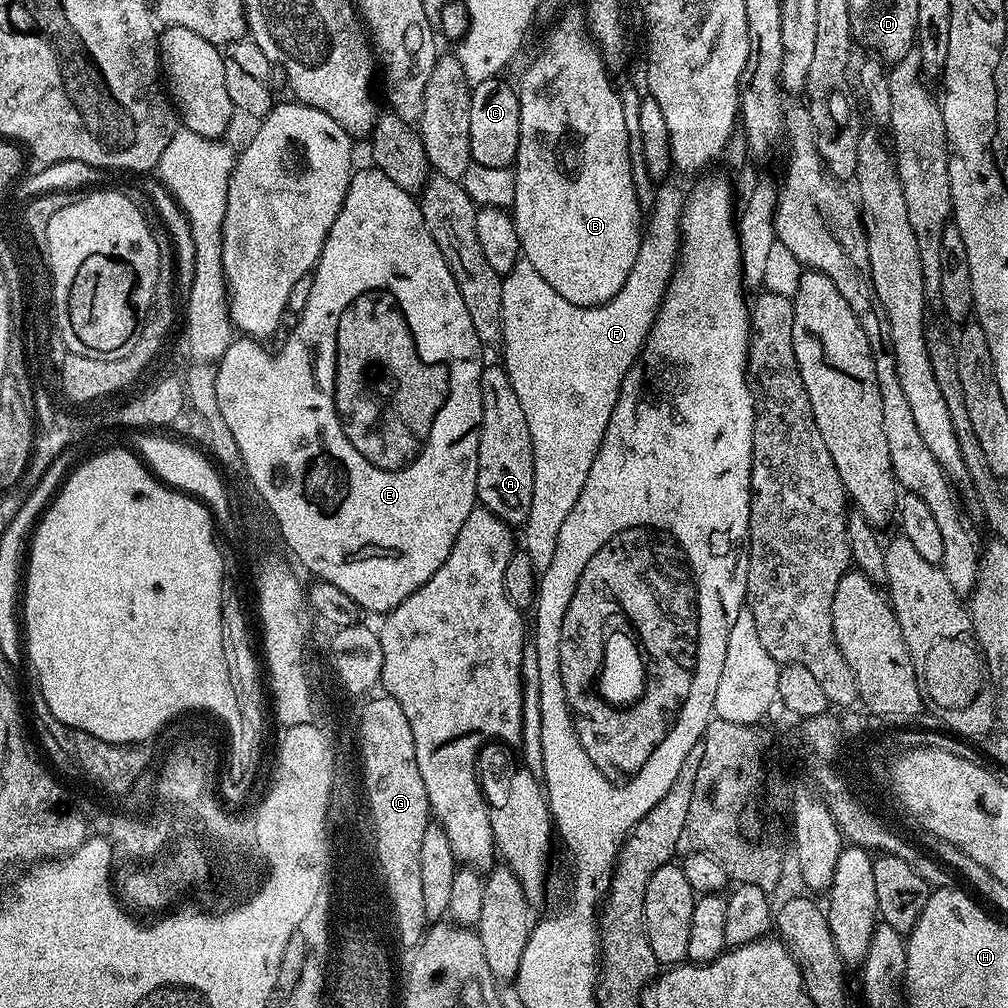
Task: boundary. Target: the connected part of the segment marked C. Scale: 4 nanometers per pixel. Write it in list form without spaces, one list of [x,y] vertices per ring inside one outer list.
[[[495,76],[472,88],[470,98],[470,150],[472,162],[482,166],[512,168],[516,162],[520,137],[520,93]]]

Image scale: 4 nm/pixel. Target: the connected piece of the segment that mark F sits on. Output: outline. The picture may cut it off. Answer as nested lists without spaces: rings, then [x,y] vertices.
[[[661,183],[654,196],[654,206],[647,213],[642,228],[638,258],[634,258],[634,270],[626,278],[622,290],[605,304],[593,308],[574,306],[566,302],[534,266],[523,258],[503,277],[502,284],[502,366],[508,375],[518,402],[522,402],[522,411],[526,413],[526,426],[530,426],[530,442],[534,450],[534,502],[530,514],[522,525],[524,544],[522,551],[534,562],[537,573],[543,574],[546,566],[554,558],[554,549],[558,546],[558,533],[562,522],[566,522],[582,486],[586,486],[586,474],[594,466],[598,446],[610,426],[610,414],[618,402],[620,387],[624,385],[626,374],[640,357],[646,338],[652,329],[654,318],[668,289],[672,270],[676,267],[680,250],[680,219],[684,213],[685,189],[676,184]]]

